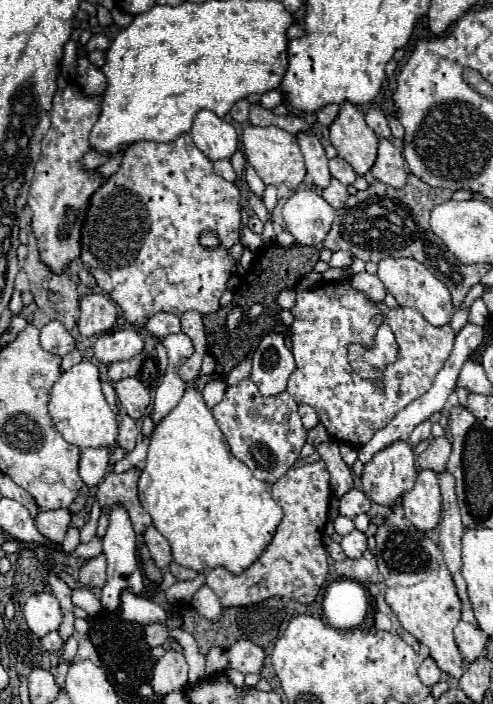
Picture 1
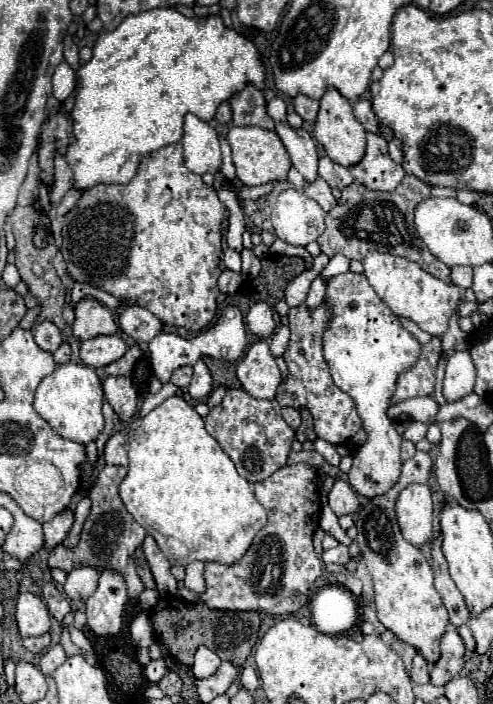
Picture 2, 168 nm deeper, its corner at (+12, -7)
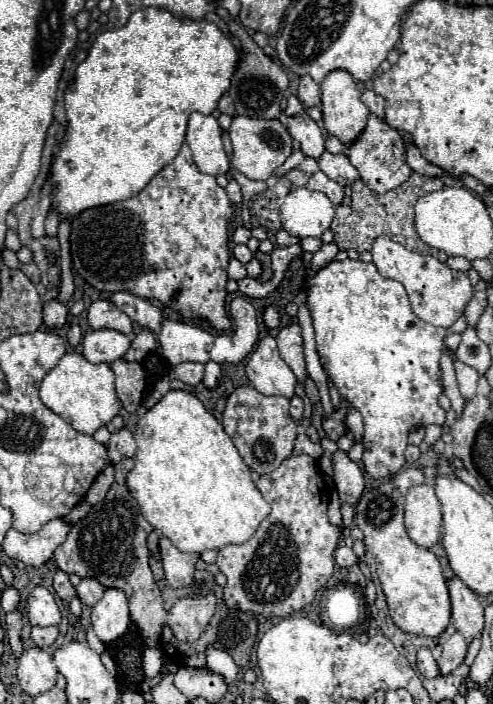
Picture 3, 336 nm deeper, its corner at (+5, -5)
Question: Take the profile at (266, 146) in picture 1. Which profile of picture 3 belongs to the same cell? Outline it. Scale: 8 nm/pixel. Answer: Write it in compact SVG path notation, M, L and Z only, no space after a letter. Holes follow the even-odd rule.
M235 115L229 127L229 137L233 145L231 163L249 179L265 181L291 155L291 135L279 119L251 119L245 115Z

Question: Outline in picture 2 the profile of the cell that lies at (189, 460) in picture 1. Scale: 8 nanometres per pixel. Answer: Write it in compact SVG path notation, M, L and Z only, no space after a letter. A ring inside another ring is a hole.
M180 395L168 397L160 407L144 419L136 419L128 431L128 475L120 483L120 499L128 513L152 535L160 551L172 565L190 565L192 561L220 561L234 565L250 549L256 533L266 525L266 509L256 501L246 479L236 473L230 457L220 449L218 441L204 429L202 417Z

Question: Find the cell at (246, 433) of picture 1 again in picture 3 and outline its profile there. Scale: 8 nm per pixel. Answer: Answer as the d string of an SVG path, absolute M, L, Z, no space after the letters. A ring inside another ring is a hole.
M251 385L235 389L227 399L227 407L223 411L223 429L239 449L243 461L259 475L275 471L287 457L291 457L297 435L297 423L289 415L289 399L261 395Z

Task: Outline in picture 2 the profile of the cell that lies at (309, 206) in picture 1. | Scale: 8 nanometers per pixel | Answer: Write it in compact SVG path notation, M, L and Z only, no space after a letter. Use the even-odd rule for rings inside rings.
M288 189L278 195L272 207L272 225L284 243L306 247L324 231L324 211L302 191Z

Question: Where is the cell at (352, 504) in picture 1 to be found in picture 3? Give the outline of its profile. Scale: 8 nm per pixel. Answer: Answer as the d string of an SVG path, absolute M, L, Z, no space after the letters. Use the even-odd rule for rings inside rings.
M335 451L331 455L331 463L333 463L333 479L337 485L341 503L355 505L365 487L365 473L361 465L351 461L345 451Z

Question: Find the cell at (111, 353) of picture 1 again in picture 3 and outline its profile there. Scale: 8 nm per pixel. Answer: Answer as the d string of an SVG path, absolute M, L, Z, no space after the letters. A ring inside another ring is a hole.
M113 329L89 331L83 337L83 357L89 363L113 363L121 359L131 345L131 339Z

